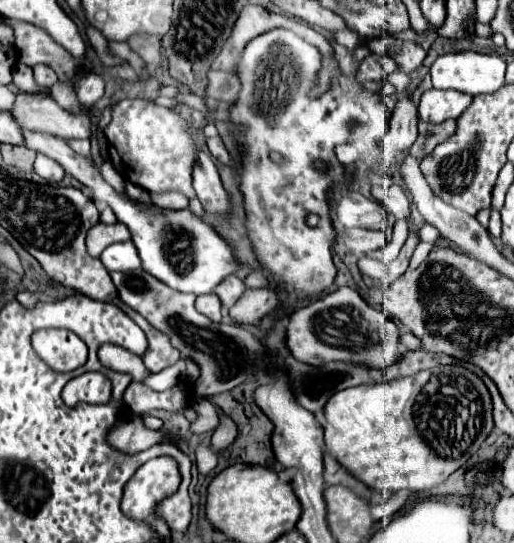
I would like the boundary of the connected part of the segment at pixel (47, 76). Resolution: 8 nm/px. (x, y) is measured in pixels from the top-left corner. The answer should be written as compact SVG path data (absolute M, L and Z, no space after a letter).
M36 65L34 67L34 79L40 87L50 87L50 85L54 85L54 81L58 81L56 73L48 65Z

